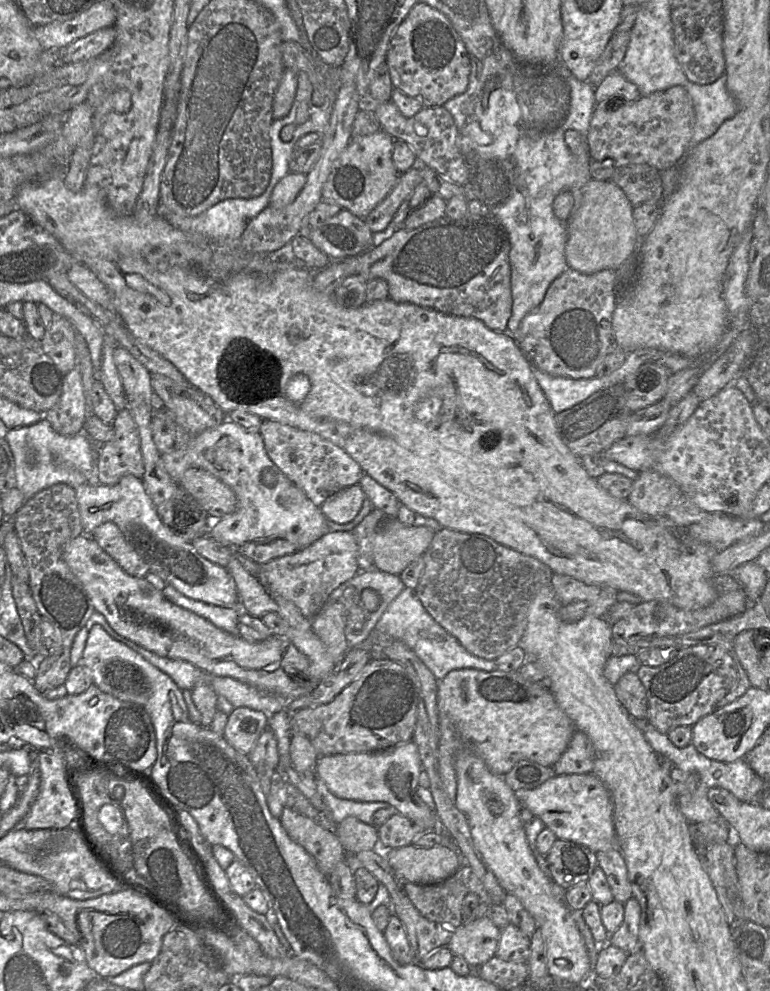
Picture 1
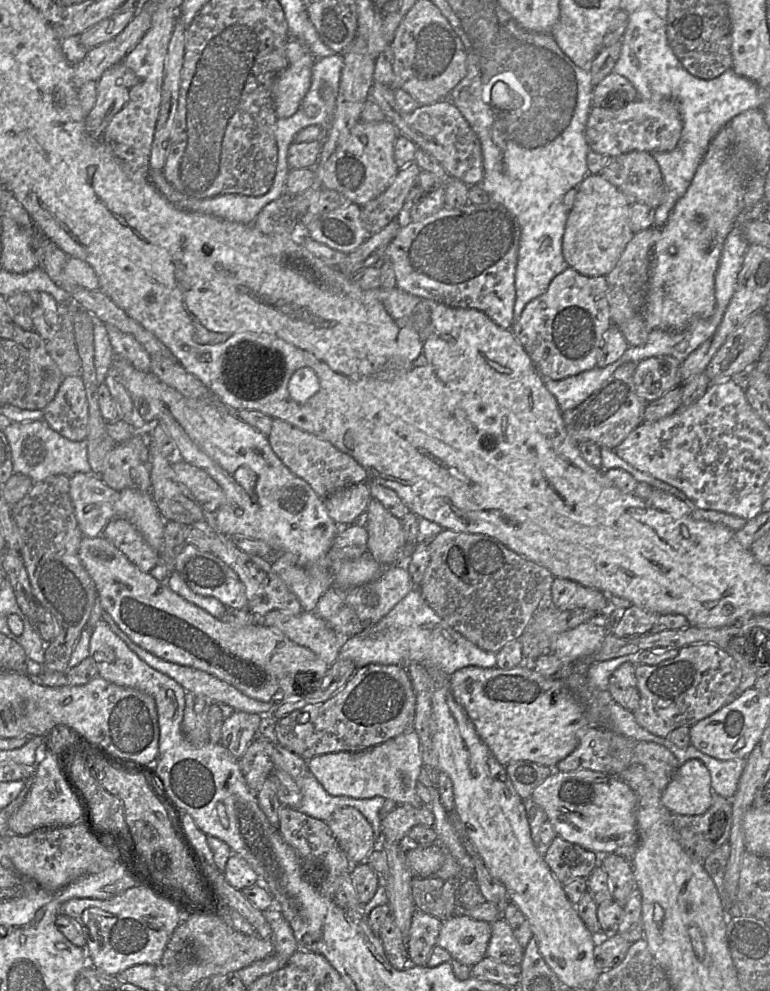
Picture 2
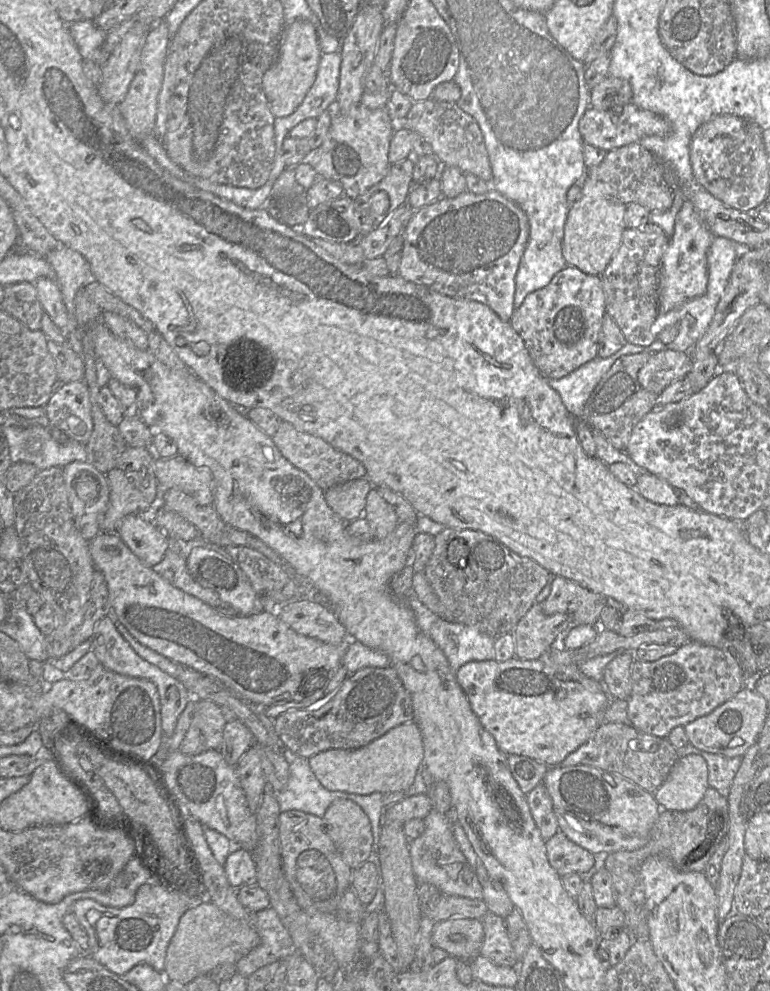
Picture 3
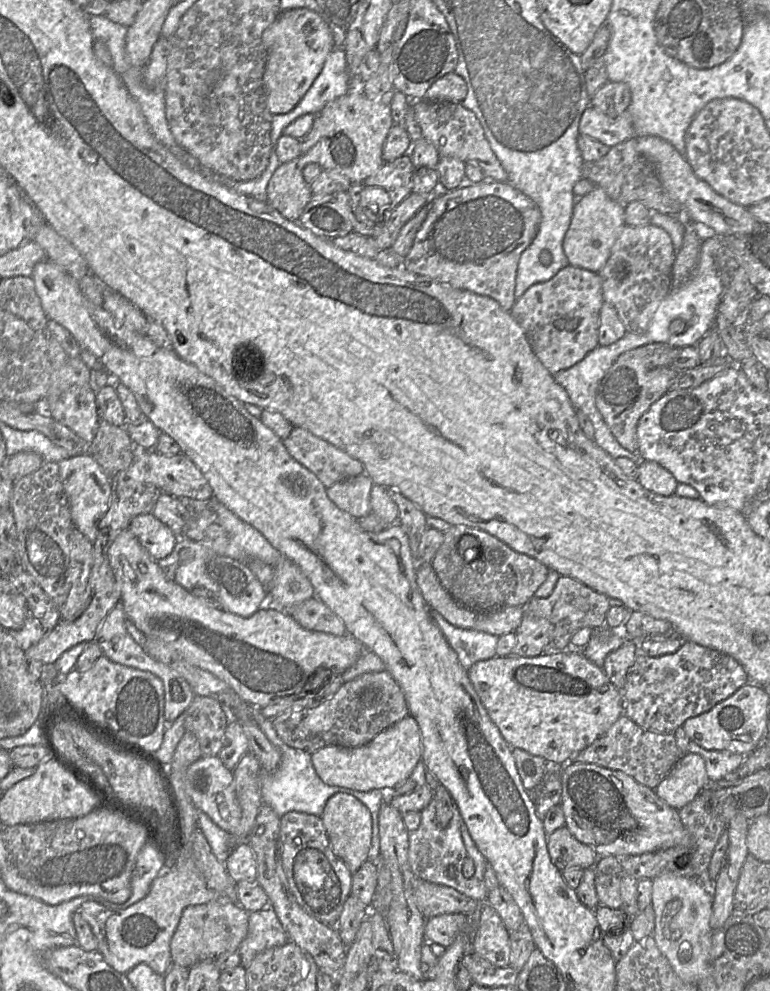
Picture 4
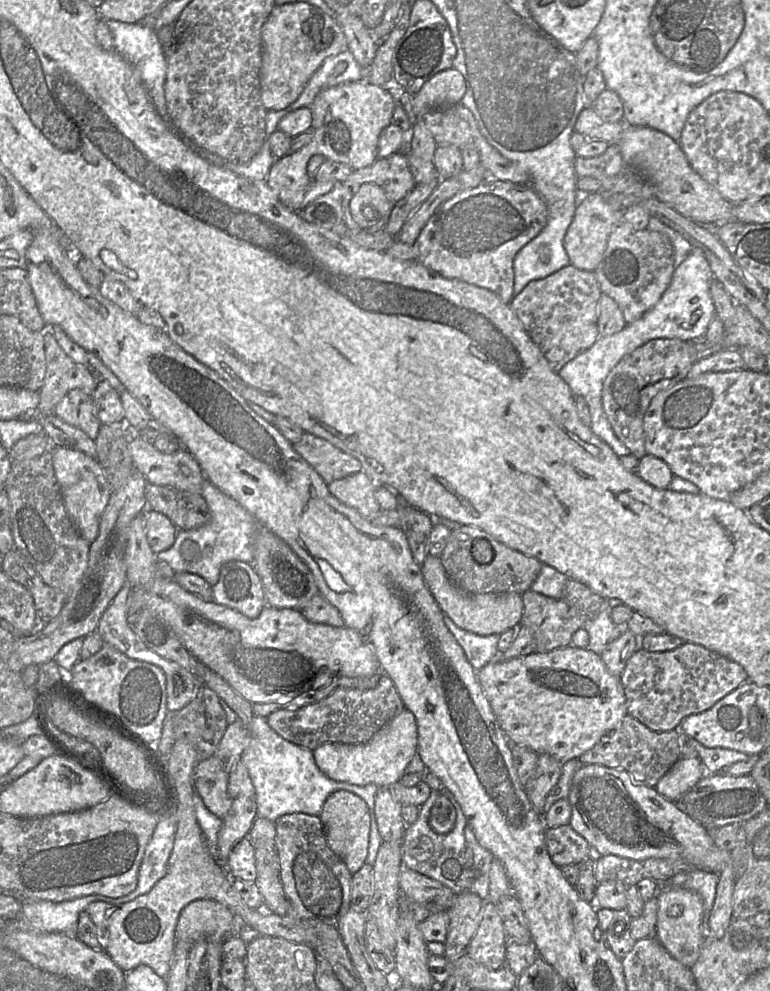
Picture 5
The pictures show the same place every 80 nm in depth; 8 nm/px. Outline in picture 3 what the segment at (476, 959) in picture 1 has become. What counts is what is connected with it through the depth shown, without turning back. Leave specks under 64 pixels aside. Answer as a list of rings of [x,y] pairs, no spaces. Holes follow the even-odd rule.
[[[455,917],[436,922],[432,931],[432,944],[450,956],[471,961],[478,955],[484,941],[482,919]]]

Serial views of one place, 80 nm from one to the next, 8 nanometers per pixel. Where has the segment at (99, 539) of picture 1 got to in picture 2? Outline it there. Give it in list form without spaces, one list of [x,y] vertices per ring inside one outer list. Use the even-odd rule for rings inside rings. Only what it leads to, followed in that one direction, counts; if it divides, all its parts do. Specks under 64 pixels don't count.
[[[125,519],[111,520],[105,526],[102,535],[143,572],[151,571],[160,562],[159,552]]]

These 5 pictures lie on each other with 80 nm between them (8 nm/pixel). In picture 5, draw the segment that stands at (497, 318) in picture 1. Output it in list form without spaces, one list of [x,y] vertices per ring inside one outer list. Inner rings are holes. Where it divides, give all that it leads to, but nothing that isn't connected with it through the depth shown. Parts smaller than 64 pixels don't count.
[[[487,176],[476,187],[455,194],[434,211],[412,245],[415,260],[445,278],[485,288],[498,295],[504,303],[511,303],[514,258],[545,227],[547,218],[546,203],[528,183],[514,183]]]

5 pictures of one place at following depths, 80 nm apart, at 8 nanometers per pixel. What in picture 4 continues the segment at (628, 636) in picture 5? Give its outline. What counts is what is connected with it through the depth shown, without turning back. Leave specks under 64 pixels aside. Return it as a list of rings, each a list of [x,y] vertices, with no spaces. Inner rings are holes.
[[[627,639],[618,649],[611,652],[604,661],[603,671],[611,684],[622,691],[628,669],[638,654],[638,641]]]

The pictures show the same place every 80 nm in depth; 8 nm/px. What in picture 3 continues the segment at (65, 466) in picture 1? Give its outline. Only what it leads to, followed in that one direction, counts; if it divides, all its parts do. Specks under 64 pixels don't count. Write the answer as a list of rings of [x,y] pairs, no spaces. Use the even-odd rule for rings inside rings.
[[[44,425],[2,426],[2,431],[9,445],[12,464],[27,462],[36,466],[38,470],[44,470],[53,466],[64,467],[74,461],[87,462],[86,446],[74,440],[65,444],[58,443]]]

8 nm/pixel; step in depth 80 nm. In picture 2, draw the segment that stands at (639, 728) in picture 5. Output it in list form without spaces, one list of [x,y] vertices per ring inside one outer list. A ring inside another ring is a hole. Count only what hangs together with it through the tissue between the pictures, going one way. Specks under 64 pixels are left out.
[[[588,727],[580,738],[576,749],[557,763],[555,771],[591,770],[618,776],[633,765],[643,766],[653,785],[658,790],[663,791],[674,777],[680,764],[674,754],[662,745],[638,741],[612,730]]]

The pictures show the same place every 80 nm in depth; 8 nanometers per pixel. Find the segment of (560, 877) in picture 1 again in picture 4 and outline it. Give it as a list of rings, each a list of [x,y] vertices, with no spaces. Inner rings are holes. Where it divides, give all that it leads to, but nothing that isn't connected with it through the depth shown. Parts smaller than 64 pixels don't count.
[[[565,826],[547,836],[547,850],[551,862],[560,871],[592,868],[598,856],[589,846],[576,840]]]

